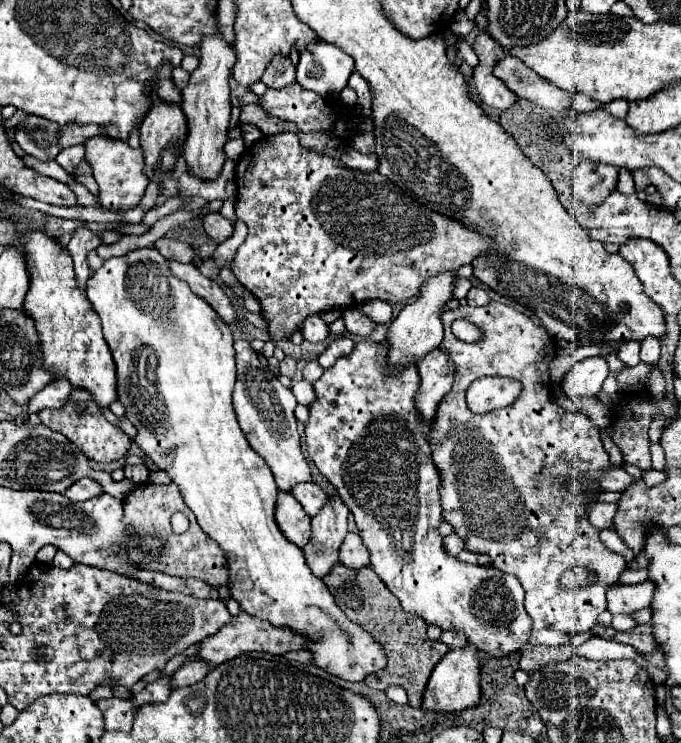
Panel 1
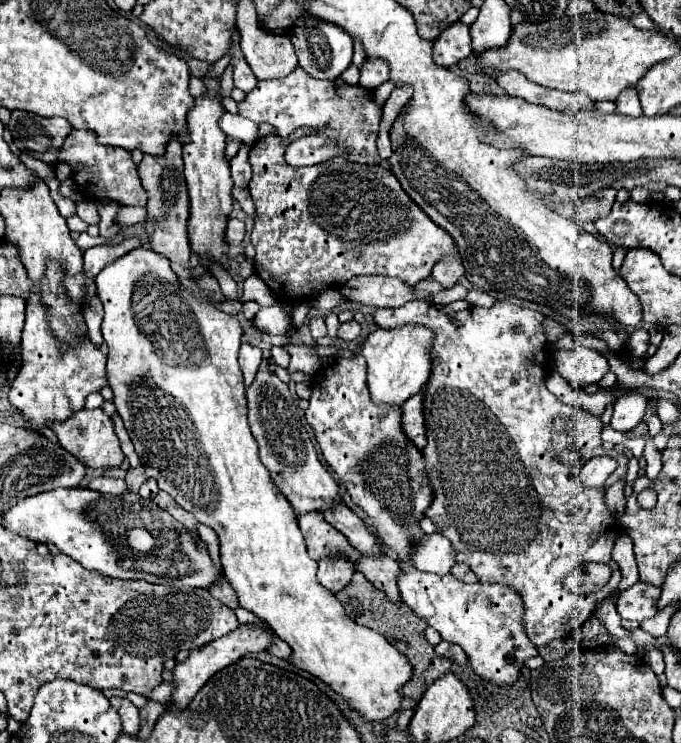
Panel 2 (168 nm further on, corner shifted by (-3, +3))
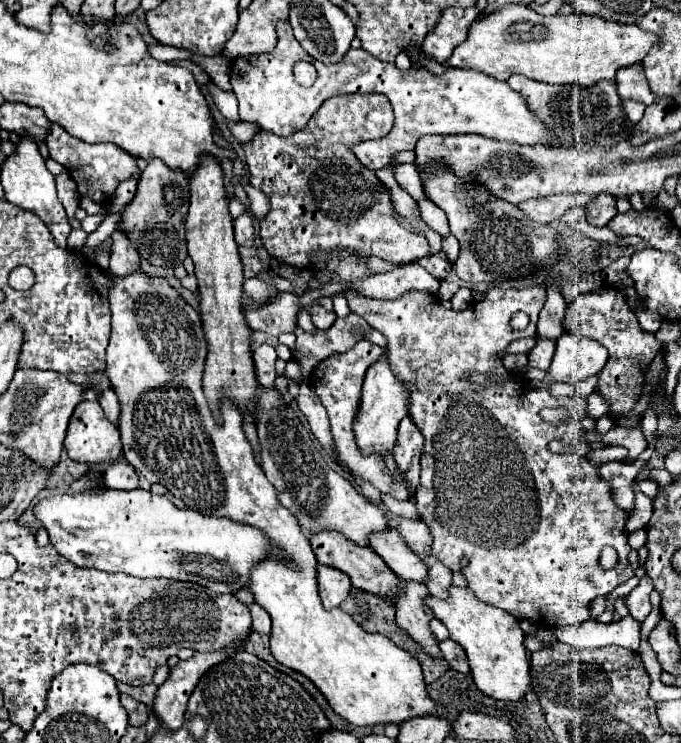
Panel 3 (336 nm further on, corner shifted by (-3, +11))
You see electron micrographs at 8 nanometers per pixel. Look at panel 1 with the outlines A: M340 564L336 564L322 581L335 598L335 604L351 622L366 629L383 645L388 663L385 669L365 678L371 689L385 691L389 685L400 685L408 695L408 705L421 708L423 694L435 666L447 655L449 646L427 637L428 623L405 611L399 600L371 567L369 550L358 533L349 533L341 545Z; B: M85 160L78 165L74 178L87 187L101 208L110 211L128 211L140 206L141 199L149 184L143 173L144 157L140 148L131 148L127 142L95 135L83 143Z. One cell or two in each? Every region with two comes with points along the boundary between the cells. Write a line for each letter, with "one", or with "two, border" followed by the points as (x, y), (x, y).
A: two, border (340, 564), (342, 563), (350, 568), (370, 566)
B: two, border (86, 159), (92, 177), (98, 187), (97, 198), (99, 202)

